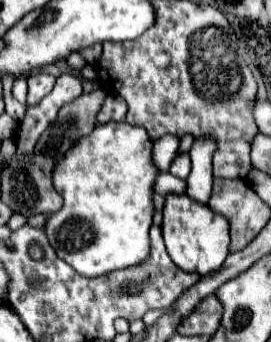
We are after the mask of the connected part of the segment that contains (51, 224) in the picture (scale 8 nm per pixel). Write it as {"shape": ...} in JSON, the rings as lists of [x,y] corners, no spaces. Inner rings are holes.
{"shape":[[[108,121],[104,125],[98,123],[88,137],[82,137],[72,149],[68,149],[68,153],[64,153],[52,171],[54,189],[62,195],[64,205],[58,213],[52,213],[46,219],[44,233],[56,255],[84,277],[100,277],[144,261],[150,251],[148,231],[154,215],[152,185],[156,175],[158,171],[152,163],[152,141],[144,129],[118,121]]]}

